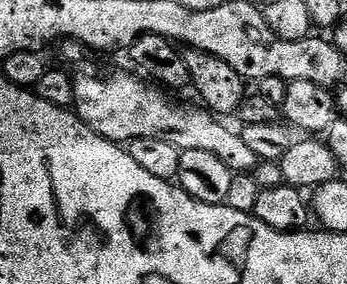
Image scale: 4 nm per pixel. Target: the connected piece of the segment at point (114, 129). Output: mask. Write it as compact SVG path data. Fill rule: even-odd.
M113 73L110 77L80 77L74 80L75 99L73 109L82 123L91 127L103 139L118 143L128 143L135 139L163 139L163 143L171 143L176 149L194 149L195 151L208 151L210 155L216 155L223 159L232 173L252 173L259 164L257 156L251 152L241 138L236 128L224 125L218 114L210 113L204 107L193 105L176 105L172 96L166 95L160 88L154 87L148 80L140 76L132 77L129 73Z

